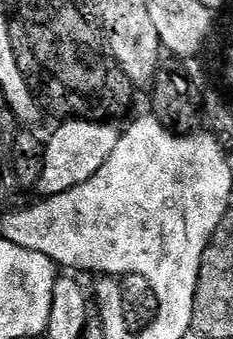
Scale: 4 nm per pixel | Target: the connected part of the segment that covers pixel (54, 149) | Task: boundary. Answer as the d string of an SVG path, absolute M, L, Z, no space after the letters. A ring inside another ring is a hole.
M79 117L69 118L52 136L47 136L44 149L44 168L38 184L41 196L47 197L66 193L94 177L102 165L114 153L114 145L118 145L121 128L112 121L93 121Z

